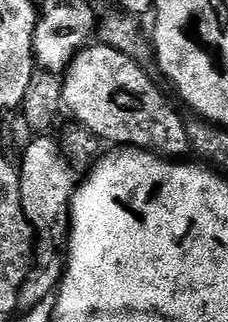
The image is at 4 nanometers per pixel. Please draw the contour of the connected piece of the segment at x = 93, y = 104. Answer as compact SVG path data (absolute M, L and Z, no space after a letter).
M108 44L85 45L63 75L63 107L70 110L79 125L105 143L149 150L166 158L181 158L192 148L185 119L170 106L143 68L141 63Z

